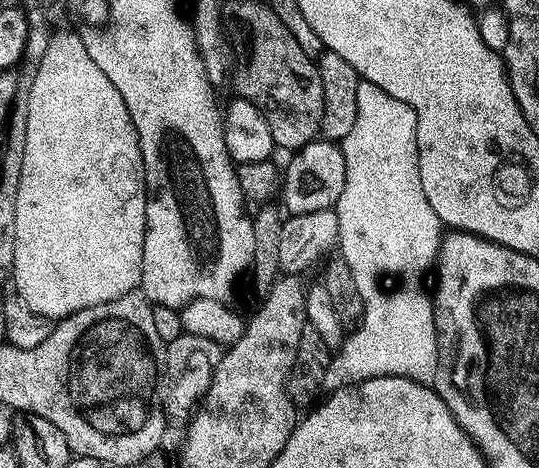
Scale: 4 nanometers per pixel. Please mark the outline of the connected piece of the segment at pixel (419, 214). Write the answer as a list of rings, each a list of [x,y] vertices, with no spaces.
[[[360,81],[358,84],[358,114],[354,116],[354,128],[342,139],[342,149],[346,160],[346,184],[342,188],[342,196],[338,196],[334,207],[338,216],[338,254],[339,257],[350,264],[350,273],[354,276],[354,285],[358,288],[358,296],[364,301],[364,317],[360,319],[356,330],[347,335],[343,346],[331,357],[326,376],[324,377],[324,390],[331,392],[340,390],[344,386],[351,386],[370,380],[371,378],[408,378],[412,382],[423,382],[425,384],[435,383],[436,369],[440,363],[438,356],[438,340],[436,339],[436,325],[434,324],[434,312],[432,311],[432,300],[429,291],[424,291],[424,273],[433,269],[434,263],[440,251],[442,241],[442,223],[440,217],[430,208],[430,200],[426,200],[426,192],[422,192],[422,176],[418,176],[418,140],[416,139],[416,113],[410,104],[402,104],[402,100],[394,100],[390,92],[382,92],[378,84],[370,84]]]

